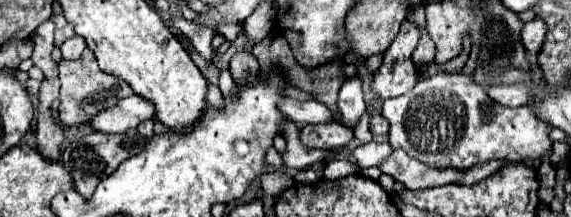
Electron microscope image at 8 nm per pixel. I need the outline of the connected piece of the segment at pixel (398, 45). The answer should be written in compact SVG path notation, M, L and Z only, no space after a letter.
M409 19L401 23L399 35L385 51L383 63L373 75L371 91L381 101L385 101L387 97L403 95L417 85L419 77L411 55L419 43L419 35L421 35L421 29L415 23L411 23Z

